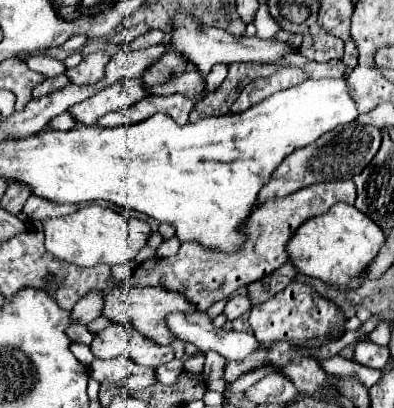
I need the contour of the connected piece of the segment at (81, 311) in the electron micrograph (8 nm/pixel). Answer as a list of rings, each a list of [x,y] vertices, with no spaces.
[[[94,289],[88,291],[72,309],[72,321],[74,323],[82,323],[88,325],[90,321],[94,321],[96,317],[102,315],[102,307],[104,307],[104,293]]]

